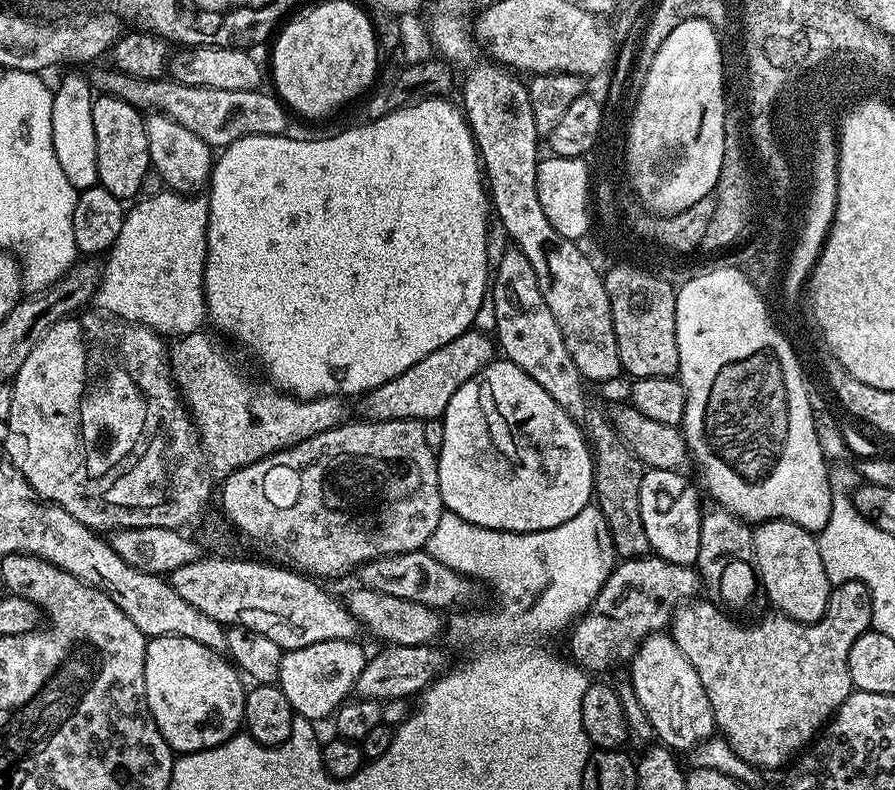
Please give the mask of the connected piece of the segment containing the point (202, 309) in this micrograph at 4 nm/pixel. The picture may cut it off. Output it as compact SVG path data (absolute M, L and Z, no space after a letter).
M165 190L162 194L145 196L137 199L124 213L122 230L118 238L112 243L111 248L106 253L100 273L100 285L94 297L94 304L101 313L109 316L116 316L119 320L129 320L135 324L146 326L154 330L165 338L179 338L181 336L194 336L201 331L200 328L209 319L208 300L204 296L204 267L206 266L206 254L208 253L208 197L204 194L185 194L183 192L173 192Z

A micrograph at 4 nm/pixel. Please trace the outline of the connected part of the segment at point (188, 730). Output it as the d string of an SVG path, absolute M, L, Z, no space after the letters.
M154 636L148 640L144 663L146 698L154 722L173 753L217 748L241 731L246 684L240 678L237 665L227 655L194 642L194 638Z

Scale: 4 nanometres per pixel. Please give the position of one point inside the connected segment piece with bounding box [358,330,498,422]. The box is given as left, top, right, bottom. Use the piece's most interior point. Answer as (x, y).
(422, 393)

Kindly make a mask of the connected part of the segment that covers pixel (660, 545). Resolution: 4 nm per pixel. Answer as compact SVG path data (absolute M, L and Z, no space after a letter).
M651 469L645 471L642 478L642 526L646 526L646 538L650 538L650 546L655 555L669 560L672 563L695 565L700 549L700 514L701 505L696 505L696 496L688 489L686 481L680 477L679 471L667 472L662 469Z

